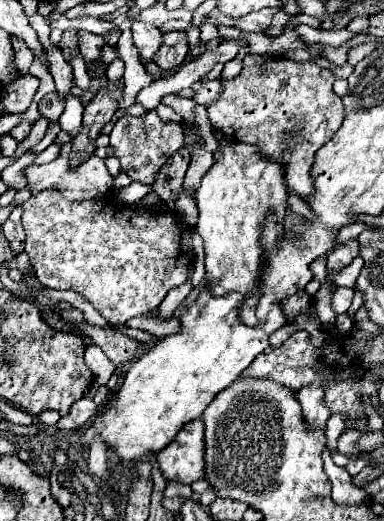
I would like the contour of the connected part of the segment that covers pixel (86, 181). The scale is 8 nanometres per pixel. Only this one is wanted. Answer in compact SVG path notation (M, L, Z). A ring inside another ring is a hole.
M71 142L63 144L61 154L49 162L49 164L29 164L25 168L25 178L27 178L27 186L31 188L31 196L39 194L39 190L47 190L47 188L55 188L59 190L67 200L85 200L85 198L99 198L111 192L113 188L113 178L105 166L105 162L99 156L91 156L87 162L83 162L81 166L77 166L75 170L69 168L69 154L71 154Z

